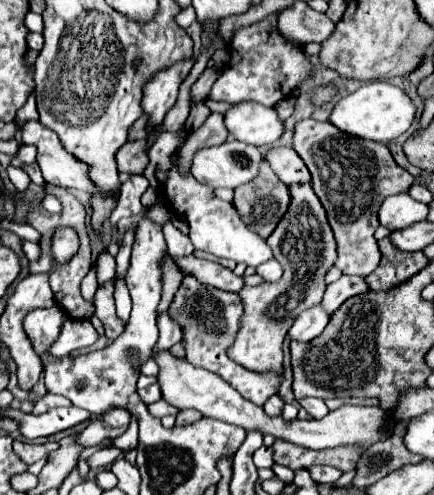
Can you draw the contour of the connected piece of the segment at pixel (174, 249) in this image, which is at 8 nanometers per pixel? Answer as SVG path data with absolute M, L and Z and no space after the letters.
M170 222L164 226L164 238L166 238L166 244L168 244L168 254L170 256L186 256L186 254L192 254L194 246L190 242L190 238L186 234L180 234Z

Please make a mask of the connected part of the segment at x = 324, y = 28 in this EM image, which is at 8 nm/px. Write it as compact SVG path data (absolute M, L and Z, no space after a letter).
M294 2L278 14L278 32L298 46L324 42L332 34L332 28L334 22L326 14L312 10L306 2Z

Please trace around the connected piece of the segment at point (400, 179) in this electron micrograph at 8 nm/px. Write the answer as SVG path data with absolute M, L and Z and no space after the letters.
M312 118L296 124L294 150L308 166L312 174L312 188L334 230L338 242L336 266L344 274L368 276L380 262L380 250L374 238L374 232L380 226L378 208L384 198L408 192L414 184L414 176L394 162L386 144L346 134L330 122L318 122Z

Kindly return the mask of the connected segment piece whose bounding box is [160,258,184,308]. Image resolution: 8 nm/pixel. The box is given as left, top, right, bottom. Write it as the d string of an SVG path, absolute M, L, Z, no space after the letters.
M166 258L166 260L164 260L164 296L162 296L160 308L168 308L168 306L170 306L170 302L172 302L172 298L174 298L176 290L178 290L180 284L182 284L182 278L184 278L184 276L180 276L180 270L172 264L170 258Z

